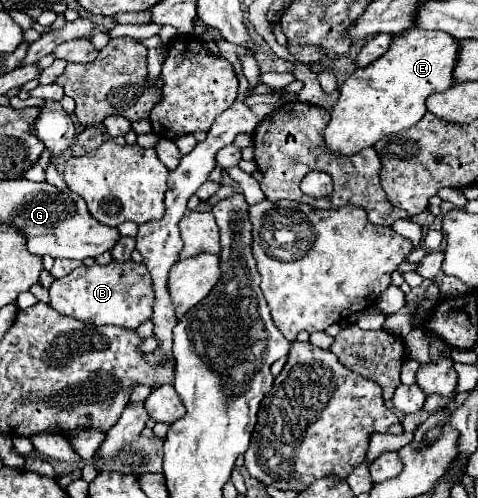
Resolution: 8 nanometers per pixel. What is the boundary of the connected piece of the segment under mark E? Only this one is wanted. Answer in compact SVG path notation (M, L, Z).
M409 28L393 34L389 50L363 70L355 70L339 88L341 96L325 128L325 142L333 152L355 154L373 146L387 134L415 126L427 112L425 100L435 92L445 92L453 82L459 44L441 30Z

